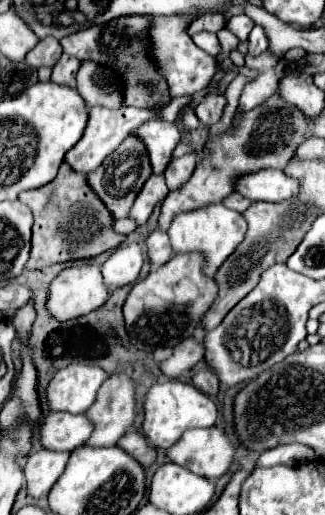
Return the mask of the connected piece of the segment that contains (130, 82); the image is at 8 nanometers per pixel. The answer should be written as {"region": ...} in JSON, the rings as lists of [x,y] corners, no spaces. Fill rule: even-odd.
{"region":[[[133,16],[133,18],[119,18],[111,20],[101,26],[91,26],[87,30],[79,30],[71,36],[65,36],[59,40],[65,54],[75,56],[79,60],[95,60],[105,62],[109,66],[119,68],[123,72],[123,84],[125,84],[125,106],[135,108],[161,108],[169,100],[167,84],[163,76],[157,72],[157,68],[147,62],[147,28],[149,28],[149,16]]]}

